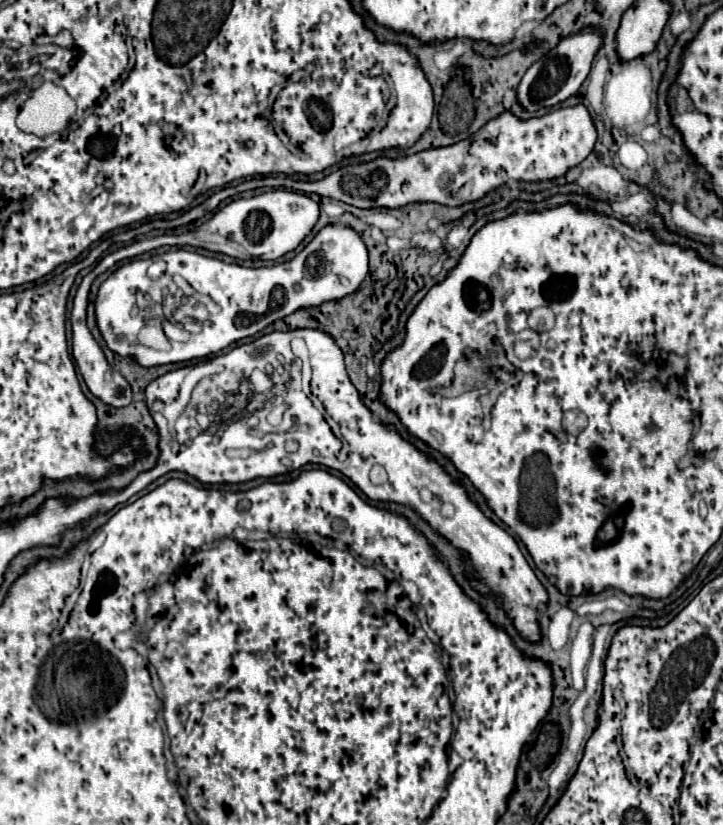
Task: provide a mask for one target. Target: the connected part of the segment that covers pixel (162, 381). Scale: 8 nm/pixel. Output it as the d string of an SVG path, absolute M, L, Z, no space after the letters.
M179 368L179 370L171 370L163 376L159 376L157 380L153 380L149 384L149 404L153 404L155 400L163 402L163 404L171 404L177 394L179 394L179 388L181 388L181 382L183 378L187 376L189 368Z

